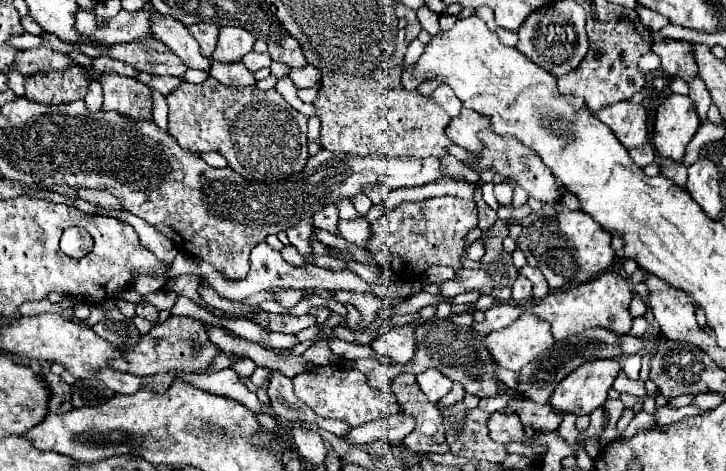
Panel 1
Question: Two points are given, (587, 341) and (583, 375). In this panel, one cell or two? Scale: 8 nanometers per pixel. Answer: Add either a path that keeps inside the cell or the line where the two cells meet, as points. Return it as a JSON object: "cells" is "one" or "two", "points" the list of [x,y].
{"cells":"two","points":[[549,403],[558,384],[561,384],[561,381],[566,376],[569,376],[570,372],[573,372],[578,366],[591,359],[620,359]]}

